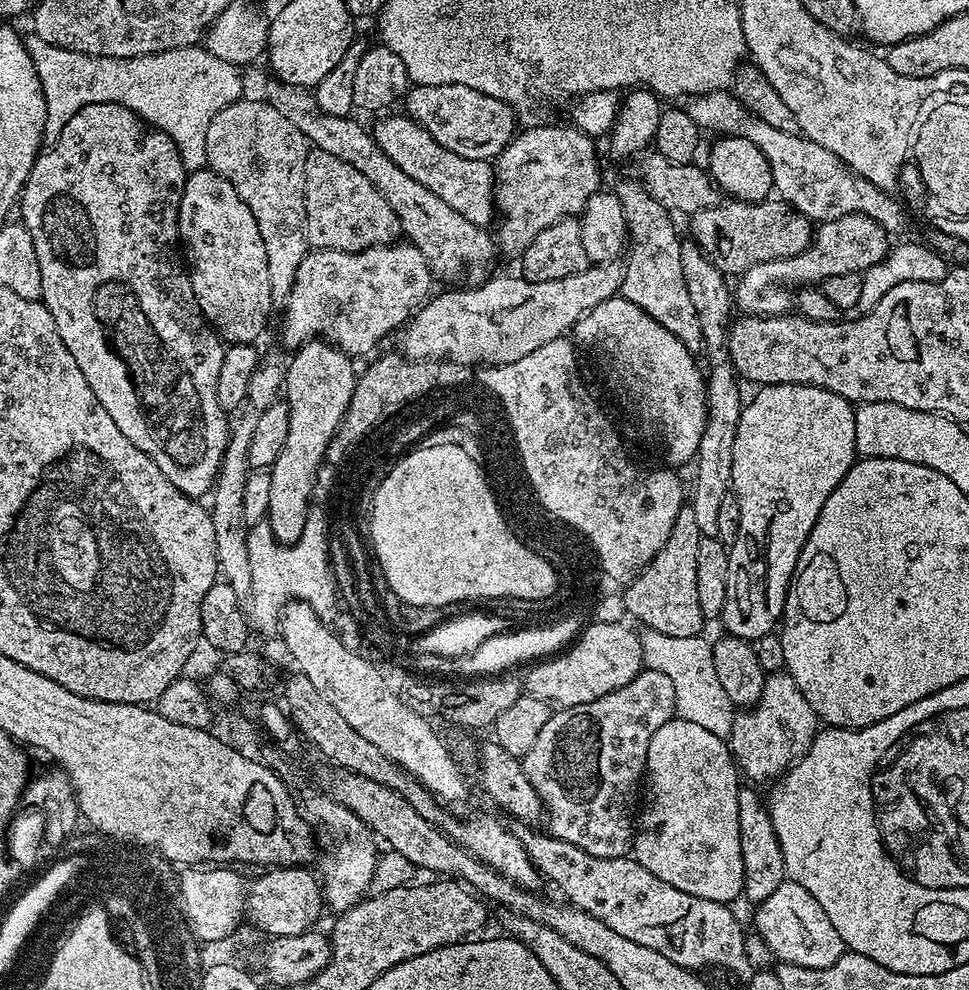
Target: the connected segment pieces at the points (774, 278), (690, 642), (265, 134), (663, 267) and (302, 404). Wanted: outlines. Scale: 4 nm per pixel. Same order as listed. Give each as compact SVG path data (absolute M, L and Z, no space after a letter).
M850 214L838 220L825 220L815 229L814 237L808 248L797 256L784 256L780 260L771 260L765 264L746 270L734 284L734 304L741 313L750 316L783 316L794 308L794 296L788 293L788 287L816 286L825 280L834 278L834 274L863 274L867 268L882 262L890 251L890 234L874 218L862 214Z
M644 628L639 637L640 645L644 647L645 665L658 669L666 674L666 678L670 678L670 682L674 682L676 716L710 730L710 734L731 737L737 709L730 702L730 698L726 698L722 682L718 682L718 674L714 671L712 644L704 641L703 635L694 638L670 638L670 634L658 634L658 630L649 628Z
M241 98L236 100L226 110L214 114L214 122L210 122L210 130L207 131L206 154L208 155L208 167L216 172L234 190L238 190L238 196L246 206L250 206L250 214L258 222L258 230L262 234L262 242L266 246L266 270L270 270L270 286L272 287L272 303L283 306L288 303L298 266L308 257L310 245L308 243L308 223L306 222L306 158L310 151L307 138L278 110L269 104L267 99L248 100Z
M636 178L615 185L614 191L628 215L630 247L626 252L622 295L634 302L634 306L646 310L654 322L666 326L666 330L670 330L670 334L681 340L693 354L699 353L704 342L702 326L682 270L682 236L676 233L676 224L668 217L671 216L669 209L655 200Z
M312 340L309 344L295 349L291 353L292 361L287 361L284 374L283 395L290 410L290 434L282 454L271 466L270 506L266 523L272 528L274 538L281 544L302 534L304 517L304 500L312 480L312 469L323 452L332 428L339 430L344 421L350 398L354 394L358 368L355 368L353 357L348 356L341 348L327 344L325 340Z

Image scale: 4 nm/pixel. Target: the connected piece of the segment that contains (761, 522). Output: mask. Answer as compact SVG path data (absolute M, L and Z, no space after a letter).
M765 384L755 389L756 397L743 405L737 433L734 434L733 474L731 491L736 492L734 503L738 509L738 531L730 548L730 587L728 601L724 607L722 623L723 631L729 636L737 636L749 642L761 640L766 634L776 632L784 615L784 603L788 597L788 589L796 575L796 563L804 549L804 543L810 538L810 530L814 530L814 522L818 522L818 514L822 514L822 506L826 506L826 498L834 494L834 490L846 478L853 464L858 459L856 451L856 408L846 398L834 394L818 386L802 386L801 384Z

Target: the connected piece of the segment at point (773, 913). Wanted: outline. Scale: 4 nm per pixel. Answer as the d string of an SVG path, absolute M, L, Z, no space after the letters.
M785 879L784 884L778 886L778 890L763 900L755 911L754 932L767 942L769 953L777 961L807 968L825 968L834 966L834 962L846 954L846 946L838 930L834 930L834 922L826 918L826 910L822 910L806 886Z

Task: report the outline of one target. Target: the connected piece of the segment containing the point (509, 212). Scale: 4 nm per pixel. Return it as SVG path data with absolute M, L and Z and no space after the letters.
M556 123L524 128L495 161L496 206L501 219L498 248L503 255L523 257L542 230L559 220L579 217L590 198L601 191L597 141L575 126L563 128Z

